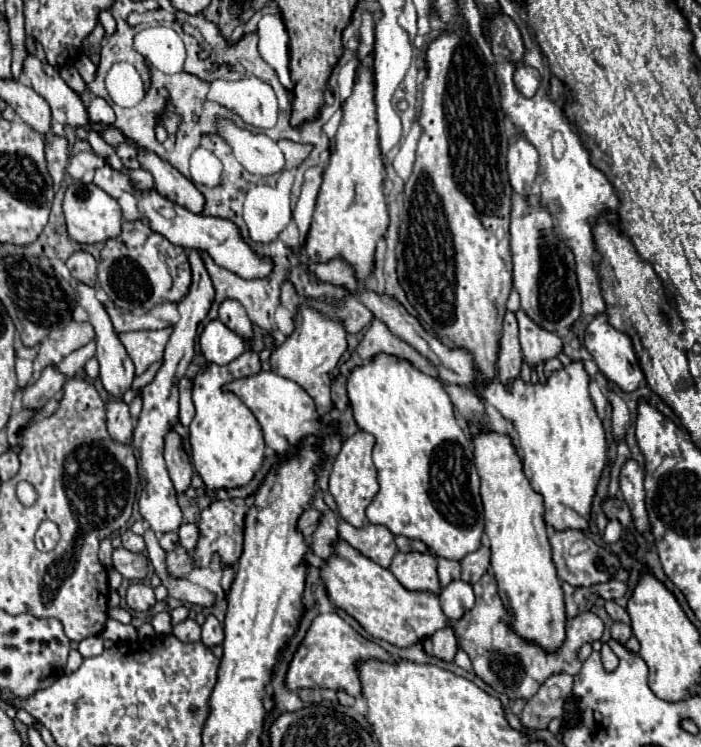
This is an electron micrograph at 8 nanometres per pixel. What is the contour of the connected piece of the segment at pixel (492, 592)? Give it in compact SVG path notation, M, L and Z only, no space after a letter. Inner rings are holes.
M485 573L475 585L475 607L467 611L461 619L455 621L455 633L459 635L459 645L461 649L469 655L473 663L473 671L477 673L479 679L483 679L487 685L491 685L495 691L505 693L511 701L515 699L531 699L539 687L557 673L569 673L577 675L581 671L581 661L579 661L579 649L583 643L593 643L601 639L603 635L603 621L593 615L593 613L583 613L575 619L567 621L567 639L563 647L557 653L545 653L543 649L519 639L511 627L503 621L507 617L507 611L497 595L497 583L491 573Z

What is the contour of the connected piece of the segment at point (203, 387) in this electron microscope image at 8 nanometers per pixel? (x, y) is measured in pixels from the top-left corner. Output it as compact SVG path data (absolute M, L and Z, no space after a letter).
M245 351L241 357L231 361L229 365L207 365L203 373L197 373L193 379L193 403L195 417L189 425L189 441L191 441L191 457L193 467L201 475L203 483L209 489L235 489L247 485L257 469L263 463L263 433L243 401L233 393L223 393L221 387L233 379L241 379L243 371L259 371L261 361L253 351Z

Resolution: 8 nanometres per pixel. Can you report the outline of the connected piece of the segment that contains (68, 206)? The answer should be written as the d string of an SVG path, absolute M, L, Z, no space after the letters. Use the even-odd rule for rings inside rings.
M71 183L65 191L63 199L63 215L67 225L67 235L71 241L79 245L93 245L93 243L105 243L107 239L119 235L121 231L121 207L111 199L103 189L99 189L95 183Z

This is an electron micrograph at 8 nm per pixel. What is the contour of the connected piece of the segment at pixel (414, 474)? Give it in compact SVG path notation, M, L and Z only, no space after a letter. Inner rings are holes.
M377 355L369 365L357 367L347 381L349 401L359 429L375 435L373 463L379 479L379 493L367 507L371 525L385 525L395 537L403 535L419 539L435 557L461 561L467 553L477 551L483 537L483 505L479 497L479 475L473 463L473 453L459 427L453 403L443 385L417 371L411 363L391 355Z

